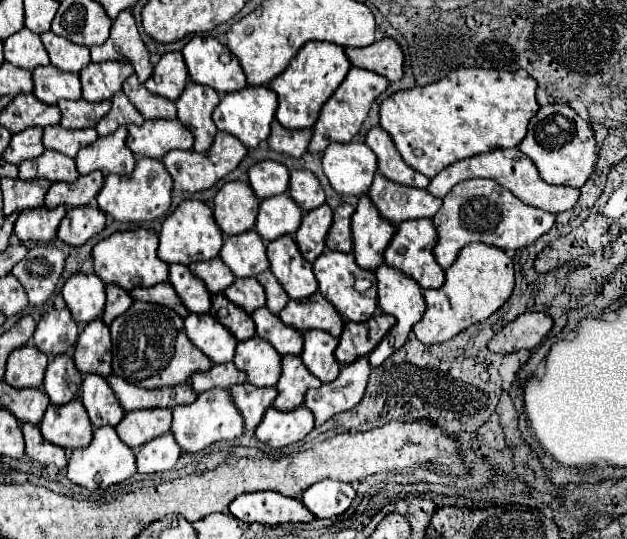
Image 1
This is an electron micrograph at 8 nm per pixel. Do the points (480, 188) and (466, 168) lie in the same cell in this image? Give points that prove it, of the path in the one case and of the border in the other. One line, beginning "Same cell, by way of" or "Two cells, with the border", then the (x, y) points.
Two cells, with the border (443, 200), (445, 195), (455, 185), (467, 179), (487, 178), (494, 179), (505, 189), (512, 191), (513, 195), (516, 195), (523, 203), (532, 207)

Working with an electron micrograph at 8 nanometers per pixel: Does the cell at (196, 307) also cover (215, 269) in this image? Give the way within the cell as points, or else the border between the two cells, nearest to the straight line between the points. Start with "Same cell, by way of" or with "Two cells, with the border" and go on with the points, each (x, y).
Two cells, with the border (189, 266), (190, 270), (199, 279), (202, 279), (205, 282), (205, 285), (207, 286), (209, 293), (212, 294)

